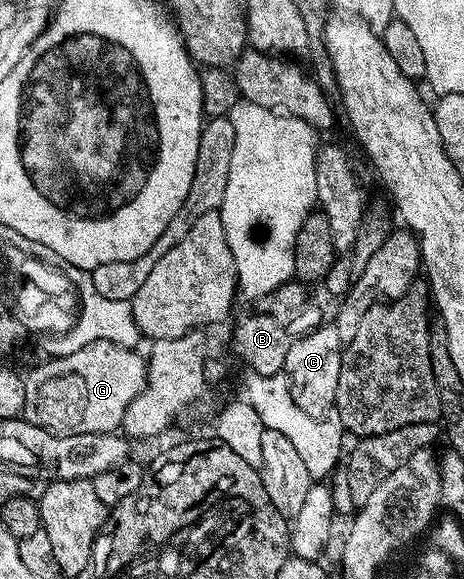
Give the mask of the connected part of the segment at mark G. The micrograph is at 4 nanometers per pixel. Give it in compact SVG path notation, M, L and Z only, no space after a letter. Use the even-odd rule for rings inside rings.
M97 340L72 356L48 358L40 367L26 372L22 418L54 435L118 432L125 409L147 383L147 360L138 353L130 347Z

